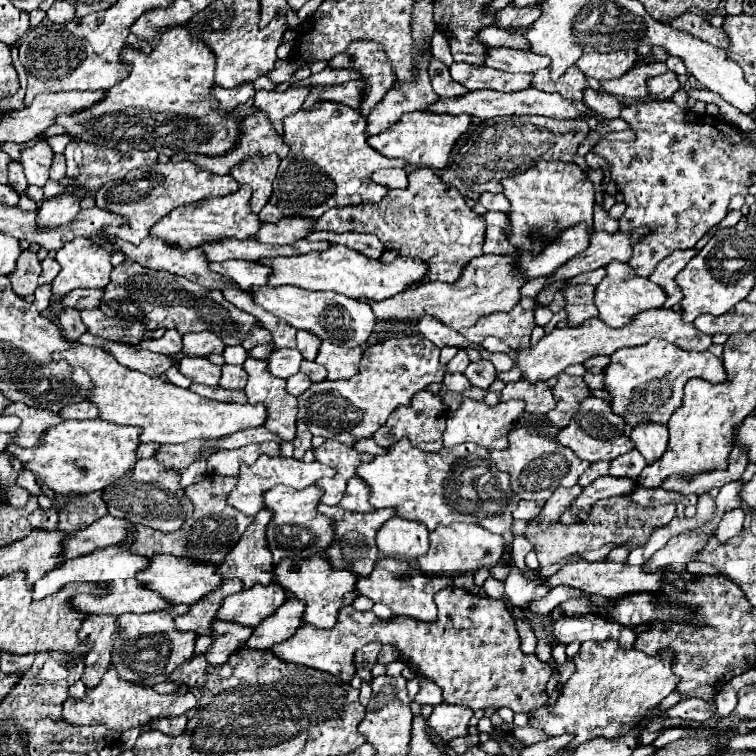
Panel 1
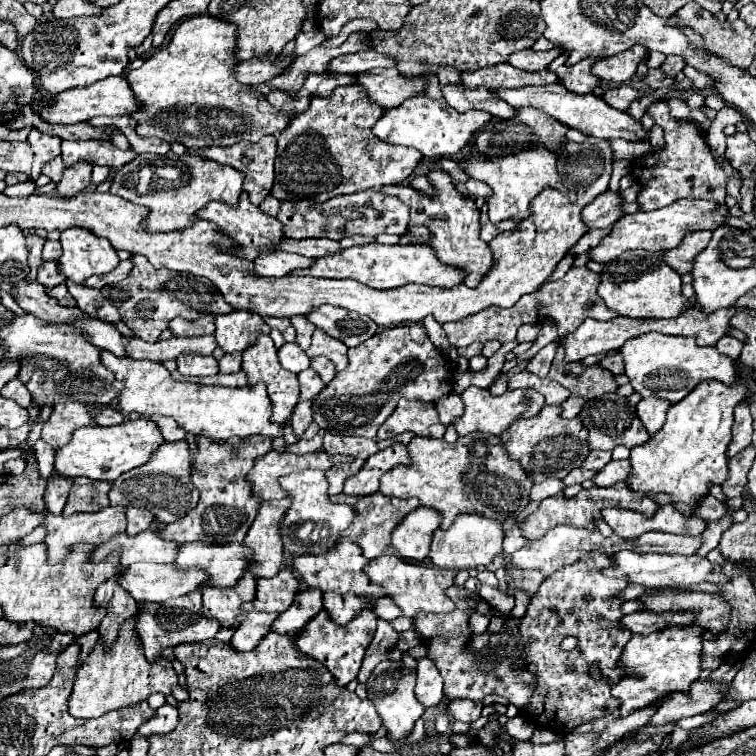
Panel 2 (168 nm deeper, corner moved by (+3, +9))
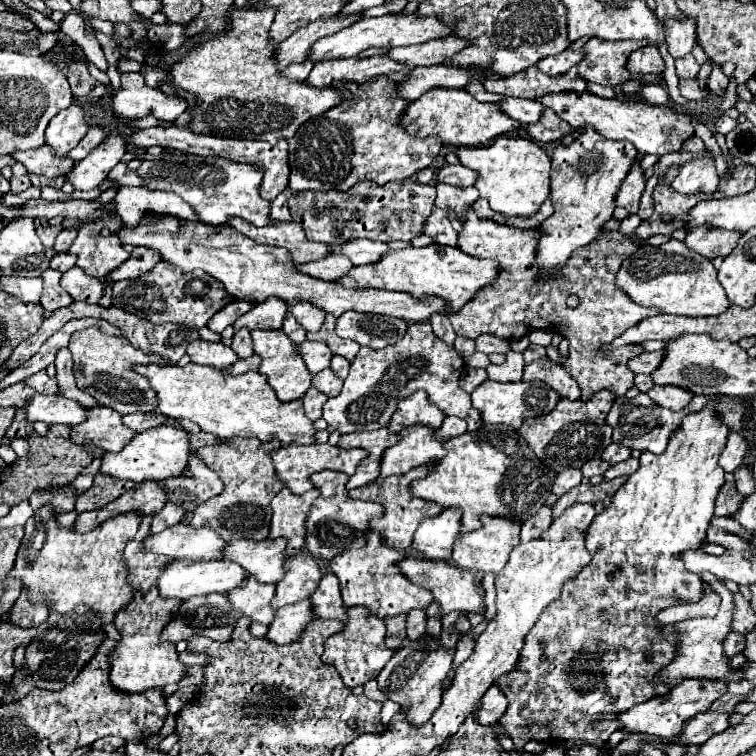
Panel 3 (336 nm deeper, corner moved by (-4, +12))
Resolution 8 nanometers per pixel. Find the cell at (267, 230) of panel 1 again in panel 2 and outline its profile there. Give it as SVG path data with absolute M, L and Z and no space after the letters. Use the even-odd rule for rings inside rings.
M361 191L353 195L333 197L325 203L315 203L313 199L299 199L299 201L285 201L279 209L277 219L285 223L285 235L291 239L309 239L309 237L329 237L341 241L343 237L351 235L403 235L409 227L409 207L399 201L397 197L385 195L381 191Z

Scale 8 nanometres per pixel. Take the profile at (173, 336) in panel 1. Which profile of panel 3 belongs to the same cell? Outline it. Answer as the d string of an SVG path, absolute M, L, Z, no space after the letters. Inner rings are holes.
M234 300L234 302L230 302L228 306L224 306L220 312L216 312L210 320L208 320L208 328L212 330L212 332L222 332L226 326L230 326L230 324L234 324L242 314L246 314L248 310L252 308L252 304L250 302L246 302L246 300Z

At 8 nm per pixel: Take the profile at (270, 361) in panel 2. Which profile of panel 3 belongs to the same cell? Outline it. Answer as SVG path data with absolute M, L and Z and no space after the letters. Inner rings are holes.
M254 330L252 342L254 342L254 352L262 358L260 374L266 374L268 384L274 388L278 400L280 402L300 400L304 396L304 392L310 388L312 374L308 372L306 364L298 356L296 344L292 344L292 340L282 330Z

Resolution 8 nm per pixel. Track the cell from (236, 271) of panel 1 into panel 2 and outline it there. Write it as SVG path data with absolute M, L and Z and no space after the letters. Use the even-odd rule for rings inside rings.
M273 251L273 253L261 253L261 257L255 259L255 273L261 277L283 277L295 269L307 269L311 265L313 259L287 251Z

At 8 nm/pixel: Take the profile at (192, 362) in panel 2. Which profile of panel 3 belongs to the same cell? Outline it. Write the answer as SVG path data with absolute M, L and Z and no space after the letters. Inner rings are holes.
M204 340L190 342L188 356L190 356L190 362L202 364L202 366L212 366L216 370L226 370L238 360L234 350L224 346L222 342L204 342Z

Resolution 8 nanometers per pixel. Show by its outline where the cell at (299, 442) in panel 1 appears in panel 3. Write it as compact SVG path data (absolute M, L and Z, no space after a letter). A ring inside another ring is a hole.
M310 388L310 390L302 396L304 412L306 412L306 416L308 416L312 422L322 416L322 406L324 406L326 400L328 400L328 396L322 394L322 392L318 392L316 388Z

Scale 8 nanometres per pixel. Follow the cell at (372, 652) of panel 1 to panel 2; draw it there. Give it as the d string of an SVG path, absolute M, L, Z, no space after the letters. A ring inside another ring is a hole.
M379 619L377 633L375 633L371 645L367 647L367 655L363 659L363 665L361 665L361 671L357 677L359 683L365 683L369 679L371 669L377 663L381 663L385 659L401 659L401 651L397 649L397 641L399 641L399 633L391 627L391 623Z

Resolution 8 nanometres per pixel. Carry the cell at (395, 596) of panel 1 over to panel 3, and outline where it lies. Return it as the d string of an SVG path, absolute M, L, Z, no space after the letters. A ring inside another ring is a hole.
M404 558L396 566L412 584L422 586L434 594L434 602L440 606L442 616L458 610L484 612L484 600L476 592L476 582L482 580L480 572L468 572L464 568L456 568L452 562L436 562L436 560L424 560L424 558Z

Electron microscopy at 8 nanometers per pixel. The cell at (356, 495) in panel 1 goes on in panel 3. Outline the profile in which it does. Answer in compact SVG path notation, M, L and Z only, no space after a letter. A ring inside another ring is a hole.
M426 426L404 428L404 432L398 434L400 440L384 452L380 462L380 476L376 482L386 480L388 476L406 474L412 468L420 468L424 464L440 460L446 454L442 446L444 440L434 438L432 432L434 430Z

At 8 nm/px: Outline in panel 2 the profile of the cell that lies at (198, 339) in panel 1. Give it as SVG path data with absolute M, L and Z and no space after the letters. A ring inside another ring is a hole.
M233 311L229 315L217 317L217 345L225 353L245 351L257 335L269 335L271 327L263 321L261 315L253 311Z

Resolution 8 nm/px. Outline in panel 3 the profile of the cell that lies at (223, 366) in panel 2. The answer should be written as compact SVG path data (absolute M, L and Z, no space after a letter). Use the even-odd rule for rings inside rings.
M242 328L240 332L234 334L232 338L232 350L238 354L240 360L246 360L248 356L252 356L252 338L250 338L250 330Z

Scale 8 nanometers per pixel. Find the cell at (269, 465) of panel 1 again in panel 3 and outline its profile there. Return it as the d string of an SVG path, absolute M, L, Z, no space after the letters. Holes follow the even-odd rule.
M290 444L290 446L284 446L276 452L272 452L272 462L274 462L276 476L284 482L284 486L290 488L294 494L304 494L306 490L312 488L312 482L308 480L310 474L320 472L320 470L338 470L338 472L346 472L350 476L350 474L354 474L358 462L366 456L368 456L366 450L342 450L332 444L310 444L310 446Z

